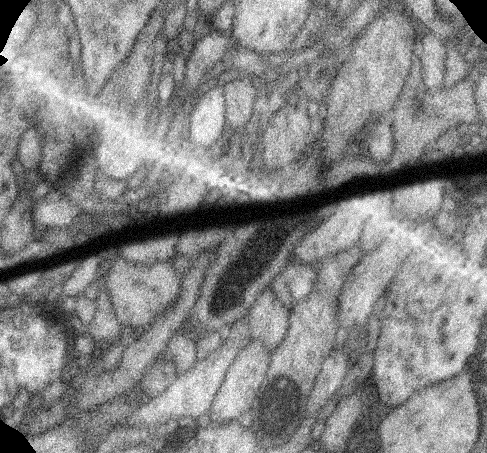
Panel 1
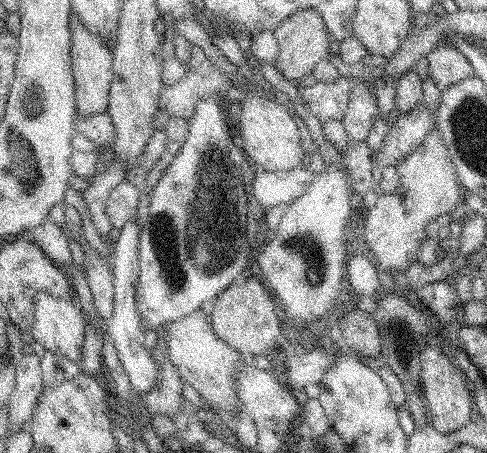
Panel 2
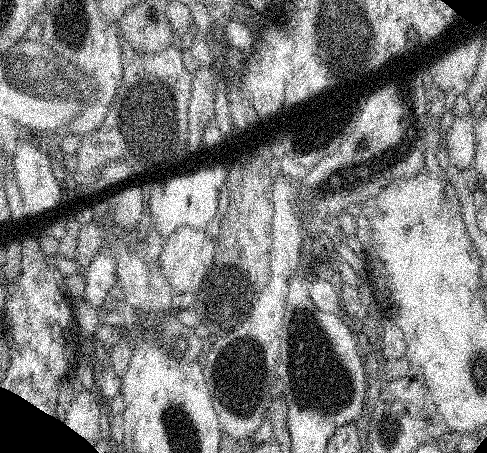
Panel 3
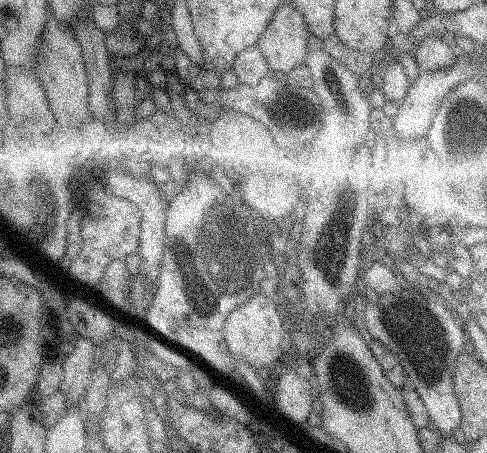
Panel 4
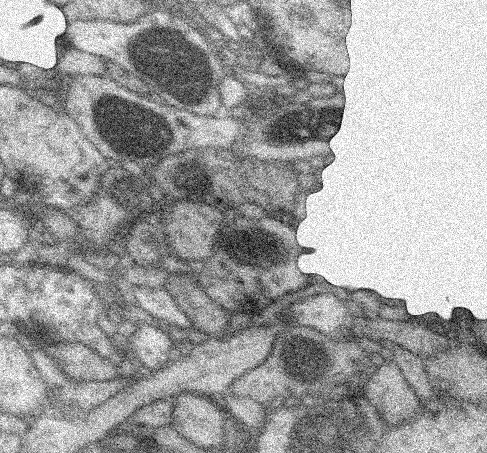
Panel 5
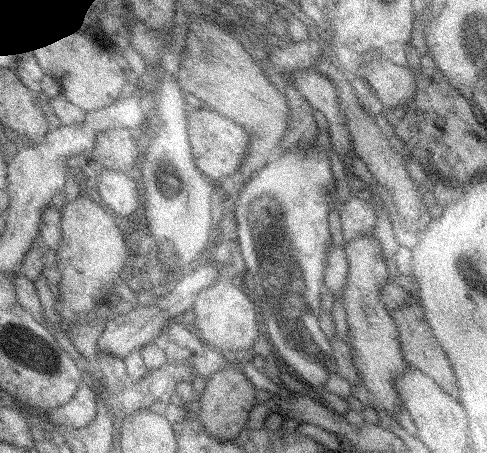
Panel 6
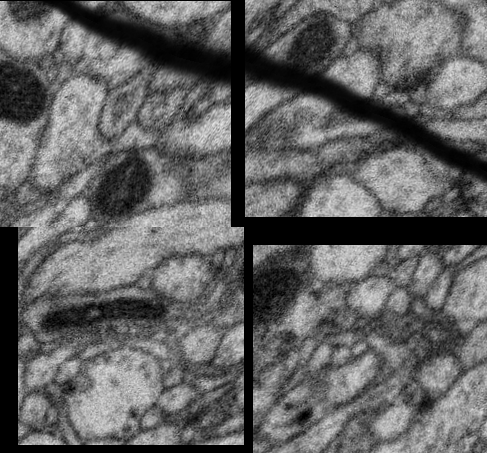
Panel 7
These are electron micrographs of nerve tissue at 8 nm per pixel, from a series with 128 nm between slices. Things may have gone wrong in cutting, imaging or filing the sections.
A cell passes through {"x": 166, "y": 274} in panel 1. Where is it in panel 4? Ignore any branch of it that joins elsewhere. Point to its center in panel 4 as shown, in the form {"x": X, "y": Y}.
{"x": 285, "y": 41}

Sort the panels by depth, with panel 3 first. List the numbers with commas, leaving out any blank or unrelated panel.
3, 5, 4, 2, 6, 7, 1

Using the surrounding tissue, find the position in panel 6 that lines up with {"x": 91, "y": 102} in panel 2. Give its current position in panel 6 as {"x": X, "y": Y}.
{"x": 417, "y": 329}

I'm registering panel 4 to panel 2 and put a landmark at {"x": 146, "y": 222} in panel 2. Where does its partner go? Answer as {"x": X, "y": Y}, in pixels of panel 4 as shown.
{"x": 160, "y": 243}

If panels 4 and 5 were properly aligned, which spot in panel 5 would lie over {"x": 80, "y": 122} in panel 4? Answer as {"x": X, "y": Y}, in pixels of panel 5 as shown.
{"x": 406, "y": 360}

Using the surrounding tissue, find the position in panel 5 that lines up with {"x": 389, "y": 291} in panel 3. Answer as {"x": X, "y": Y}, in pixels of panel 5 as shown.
{"x": 280, "y": 43}

